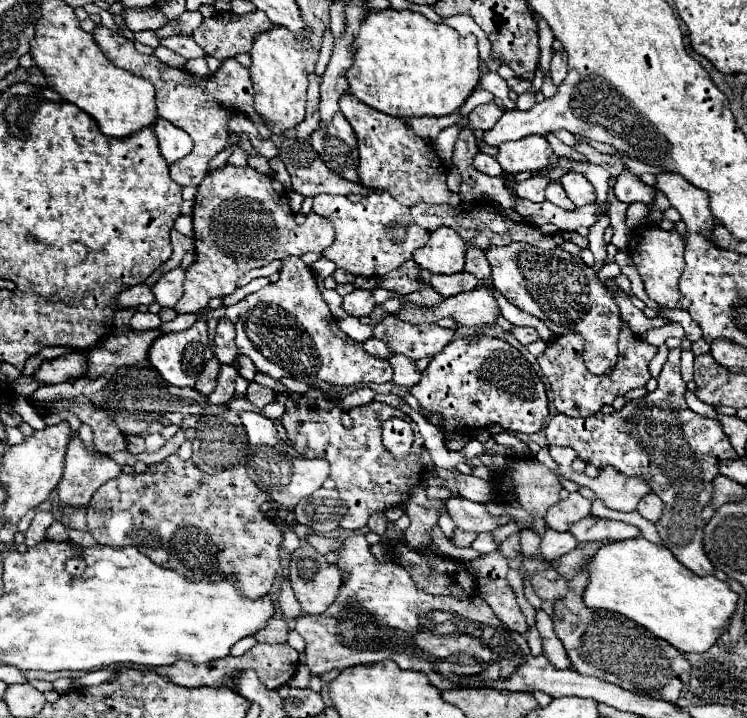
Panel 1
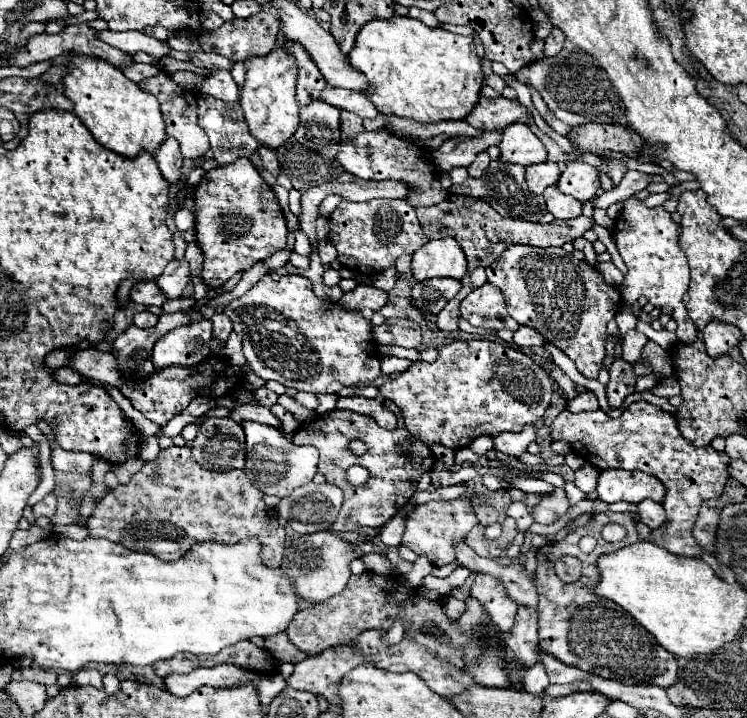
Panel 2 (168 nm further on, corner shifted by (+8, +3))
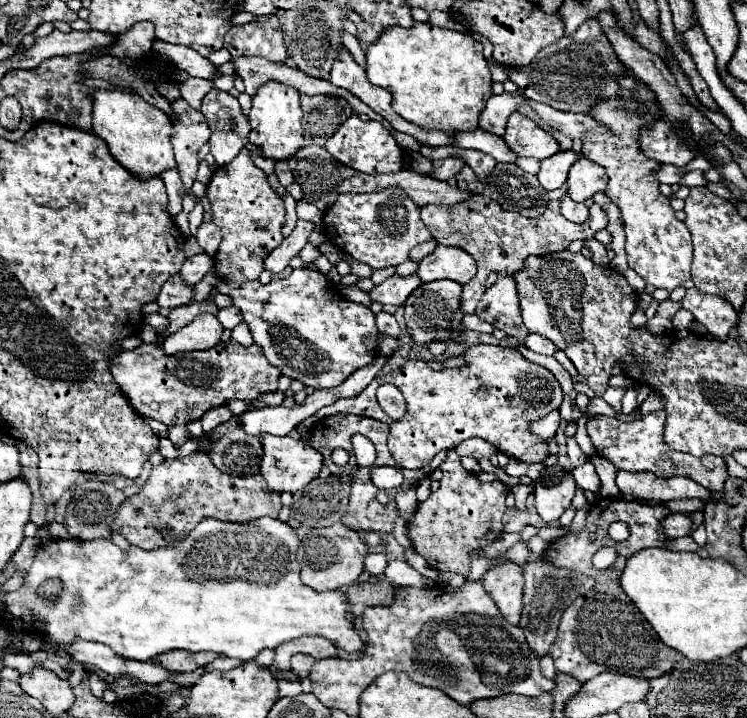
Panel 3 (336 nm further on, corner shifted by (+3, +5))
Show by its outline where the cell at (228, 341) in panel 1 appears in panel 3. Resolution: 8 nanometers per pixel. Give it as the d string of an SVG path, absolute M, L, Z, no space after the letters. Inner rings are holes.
M226 307L226 309L218 311L218 319L224 329L234 329L242 321L242 315L236 307Z

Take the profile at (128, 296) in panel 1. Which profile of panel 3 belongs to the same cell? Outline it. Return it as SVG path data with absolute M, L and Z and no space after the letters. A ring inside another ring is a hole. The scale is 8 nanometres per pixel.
M172 275L160 289L160 295L156 299L156 303L160 307L182 307L192 303L194 299L194 287L188 287L188 283L184 283L184 279L176 275Z

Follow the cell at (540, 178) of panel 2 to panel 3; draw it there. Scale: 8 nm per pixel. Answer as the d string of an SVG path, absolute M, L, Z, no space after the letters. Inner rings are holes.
M558 151L556 155L542 159L542 167L538 173L538 181L546 191L554 191L566 183L570 167L576 163L578 153L576 151Z

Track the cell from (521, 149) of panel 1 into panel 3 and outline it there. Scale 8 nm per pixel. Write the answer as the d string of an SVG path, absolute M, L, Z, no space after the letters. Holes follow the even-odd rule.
M518 111L512 113L508 119L504 141L520 157L546 159L560 151L558 141L548 131L544 131L536 121Z

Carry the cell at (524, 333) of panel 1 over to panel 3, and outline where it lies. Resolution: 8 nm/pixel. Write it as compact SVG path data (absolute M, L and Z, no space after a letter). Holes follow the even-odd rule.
M536 333L528 335L528 339L524 343L526 343L528 349L532 349L536 353L542 353L542 355L554 355L556 353L556 345L552 345L552 341L548 341L546 337L536 335Z

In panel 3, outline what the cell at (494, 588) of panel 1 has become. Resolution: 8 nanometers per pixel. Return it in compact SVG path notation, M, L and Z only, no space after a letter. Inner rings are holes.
M506 561L504 565L486 571L482 577L482 585L498 605L504 619L512 625L518 625L522 613L522 589L524 589L522 567L518 563Z

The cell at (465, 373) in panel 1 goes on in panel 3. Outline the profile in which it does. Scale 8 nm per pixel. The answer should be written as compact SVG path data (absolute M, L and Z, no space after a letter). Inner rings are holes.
M472 345L464 353L468 365L466 367L456 367L456 369L444 369L444 371L432 371L432 367L424 361L406 361L404 367L398 367L382 377L376 377L360 395L350 397L350 399L338 399L336 403L320 409L316 413L318 419L330 417L336 413L354 413L354 415L364 415L364 417L374 417L384 421L390 427L388 433L388 449L402 469L422 469L426 467L436 453L440 451L450 451L454 449L460 441L470 439L470 437L480 437L488 443L492 443L500 453L508 457L516 457L518 461L524 463L542 463L548 457L548 445L544 439L536 437L530 433L530 423L536 419L542 419L550 411L558 409L562 403L562 389L556 377L536 365L526 361L516 349L500 347L500 345ZM384 383L392 383L400 389L406 401L406 413L402 419L394 421L388 419L388 415L378 407L376 401L376 389Z

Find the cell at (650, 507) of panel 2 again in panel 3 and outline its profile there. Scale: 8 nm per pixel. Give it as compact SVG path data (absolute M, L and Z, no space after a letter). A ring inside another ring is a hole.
M672 513L666 517L662 527L670 539L686 537L692 533L692 519L688 515L682 515L682 513Z

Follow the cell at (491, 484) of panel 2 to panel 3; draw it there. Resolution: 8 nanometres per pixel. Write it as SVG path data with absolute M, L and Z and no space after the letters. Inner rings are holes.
M534 483L512 487L512 493L514 493L514 497L516 497L516 507L518 507L518 509L526 509L526 497L528 497L532 491L534 491Z

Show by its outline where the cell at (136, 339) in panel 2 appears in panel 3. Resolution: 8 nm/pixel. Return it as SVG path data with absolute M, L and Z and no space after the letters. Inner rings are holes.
M214 301L188 303L188 305L182 305L182 307L176 307L176 309L172 309L170 315L168 315L170 325L168 325L168 329L162 333L162 337L166 337L166 335L170 335L170 333L174 333L174 331L178 331L178 329L182 329L182 327L186 327L186 325L188 325L196 315L200 315L200 313L216 313L216 311L218 311L218 307L216 307Z

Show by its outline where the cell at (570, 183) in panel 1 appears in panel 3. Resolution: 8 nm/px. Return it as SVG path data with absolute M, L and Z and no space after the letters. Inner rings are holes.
M580 157L568 175L568 197L574 201L586 201L594 193L606 189L606 171L604 167Z

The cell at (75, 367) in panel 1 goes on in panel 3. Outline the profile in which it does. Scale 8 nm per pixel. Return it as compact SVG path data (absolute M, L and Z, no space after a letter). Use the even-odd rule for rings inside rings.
M230 339L206 351L176 355L166 355L162 345L144 343L114 357L112 375L138 415L172 427L198 421L206 411L226 405L230 399L252 401L262 393L274 393L278 391L278 379L282 373L264 359L260 345L254 343L244 347Z

